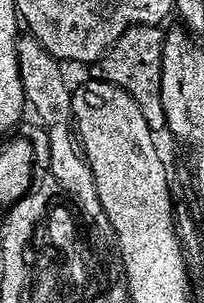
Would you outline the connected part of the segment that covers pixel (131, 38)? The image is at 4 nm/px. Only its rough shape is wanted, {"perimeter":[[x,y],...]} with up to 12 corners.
{"perimeter":[[134,24],[98,61],[159,134],[162,27]]}

